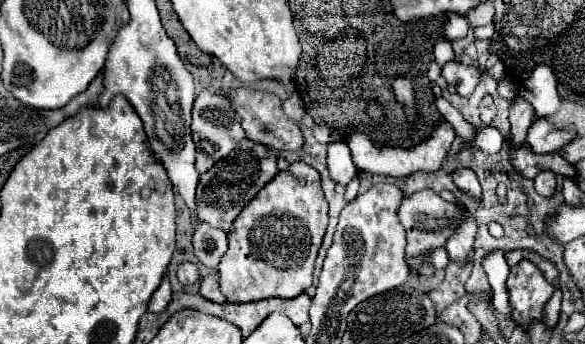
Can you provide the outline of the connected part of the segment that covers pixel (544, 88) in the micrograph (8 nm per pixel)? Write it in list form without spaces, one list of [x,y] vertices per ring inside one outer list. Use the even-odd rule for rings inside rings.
[[[546,65],[534,69],[526,85],[520,89],[520,95],[532,103],[538,117],[550,117],[560,109],[560,97],[556,93],[556,77],[552,69]]]

